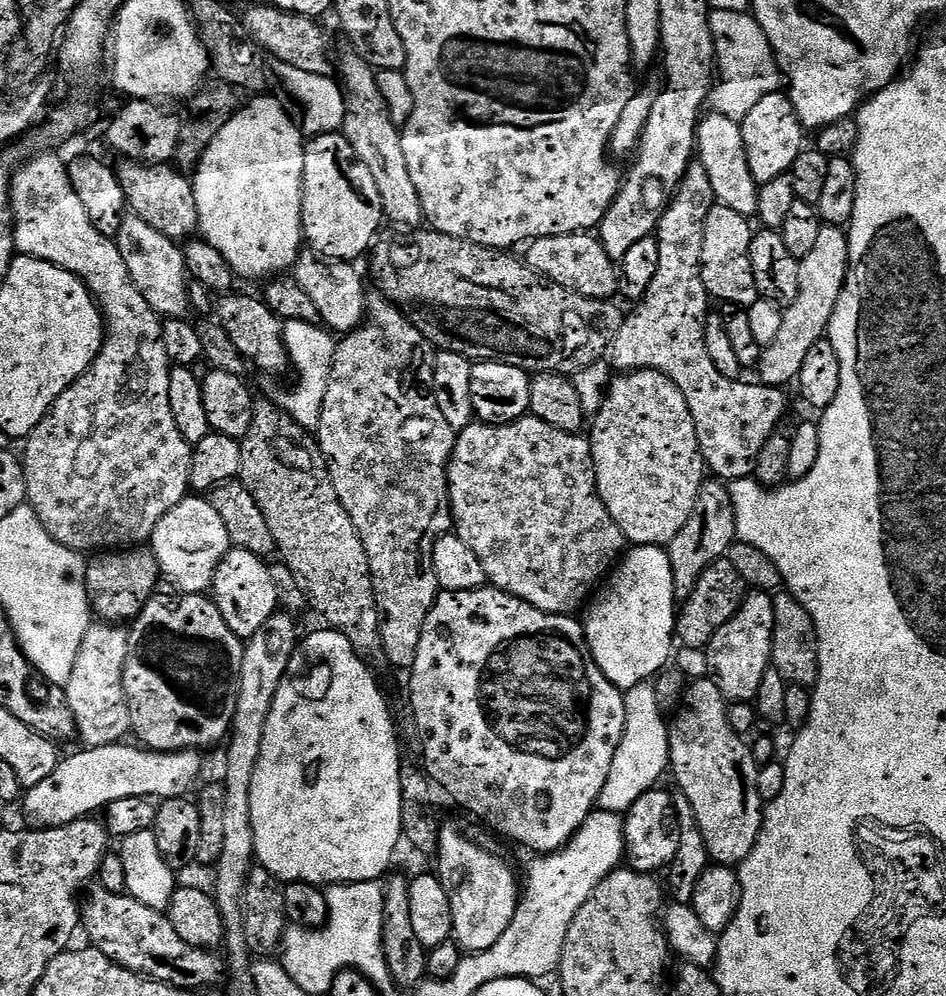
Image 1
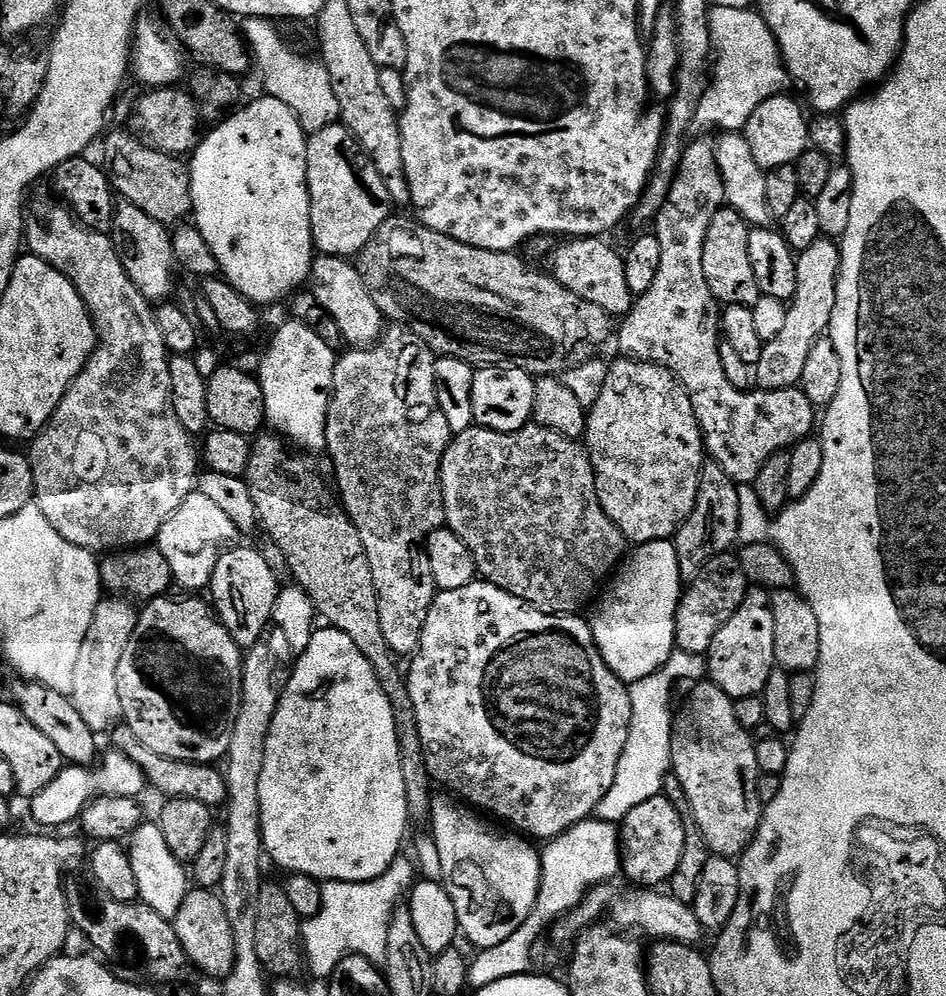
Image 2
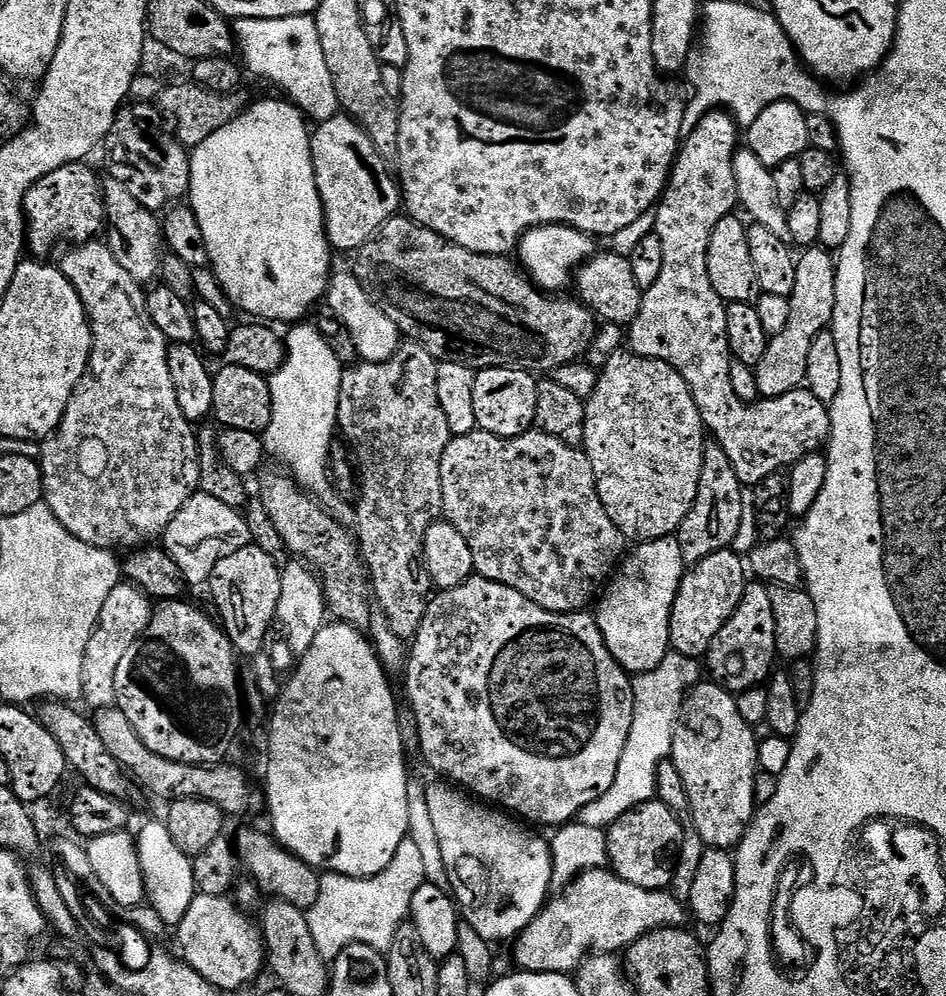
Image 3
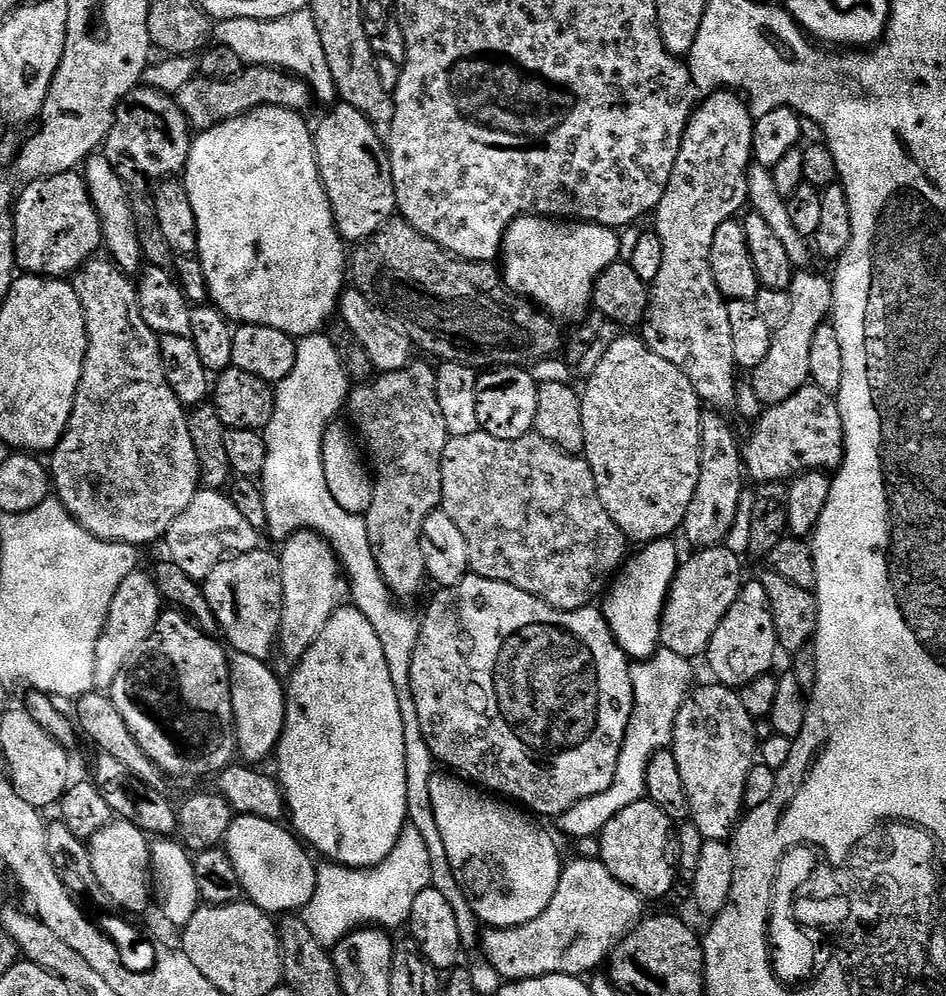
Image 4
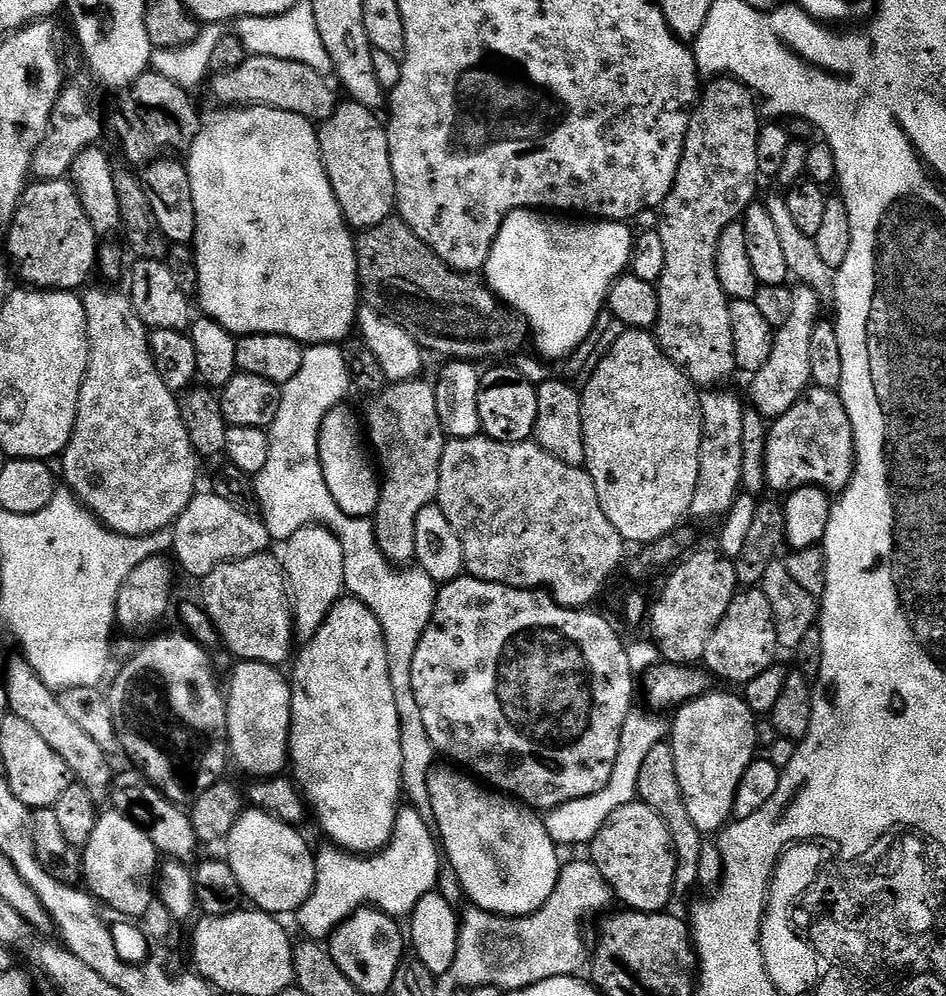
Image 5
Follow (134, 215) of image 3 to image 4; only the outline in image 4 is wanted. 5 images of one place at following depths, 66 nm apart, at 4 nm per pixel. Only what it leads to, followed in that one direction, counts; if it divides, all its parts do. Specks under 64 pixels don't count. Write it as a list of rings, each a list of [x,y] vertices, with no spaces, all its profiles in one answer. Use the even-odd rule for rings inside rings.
[[[93,154],[84,161],[82,175],[90,198],[94,202],[94,210],[100,219],[102,226],[103,247],[108,248],[107,255],[117,268],[129,274],[136,274],[141,271],[145,258],[142,250],[142,243],[139,242],[138,226],[135,224],[134,214],[131,212],[132,201],[130,199],[129,185],[114,170],[114,166],[108,157],[103,154]]]

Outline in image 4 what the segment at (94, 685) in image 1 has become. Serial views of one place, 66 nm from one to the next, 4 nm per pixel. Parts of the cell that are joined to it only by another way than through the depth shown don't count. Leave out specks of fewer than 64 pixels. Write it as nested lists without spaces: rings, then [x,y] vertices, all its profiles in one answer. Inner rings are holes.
[[[137,570],[122,578],[122,586],[118,586],[118,594],[114,594],[114,602],[110,602],[108,617],[94,654],[94,682],[97,689],[111,689],[114,678],[118,678],[118,670],[122,670],[122,666],[126,666],[126,658],[130,658],[130,654],[134,654],[134,650],[138,650],[138,646],[142,646],[142,642],[150,638],[165,608],[166,601],[160,595],[152,574]]]

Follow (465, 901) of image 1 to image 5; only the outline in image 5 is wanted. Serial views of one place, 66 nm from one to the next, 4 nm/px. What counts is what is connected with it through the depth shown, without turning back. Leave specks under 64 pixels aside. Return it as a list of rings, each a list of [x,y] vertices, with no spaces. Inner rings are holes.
[[[445,764],[435,765],[427,775],[433,821],[449,867],[455,873],[465,897],[475,906],[500,916],[529,916],[549,900],[560,877],[559,847],[550,838],[543,819],[529,806],[494,791],[471,775]]]

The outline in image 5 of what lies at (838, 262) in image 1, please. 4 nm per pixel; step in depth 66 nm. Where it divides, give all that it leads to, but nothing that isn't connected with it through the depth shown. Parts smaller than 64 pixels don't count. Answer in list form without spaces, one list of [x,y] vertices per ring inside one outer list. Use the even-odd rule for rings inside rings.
[[[797,283],[792,288],[794,302],[790,305],[790,319],[786,326],[775,329],[774,346],[770,350],[770,358],[766,358],[766,366],[751,377],[752,401],[751,407],[766,418],[775,418],[786,414],[794,402],[801,400],[812,384],[810,374],[810,338],[814,338],[814,326],[821,323],[820,304],[822,298],[810,286]]]

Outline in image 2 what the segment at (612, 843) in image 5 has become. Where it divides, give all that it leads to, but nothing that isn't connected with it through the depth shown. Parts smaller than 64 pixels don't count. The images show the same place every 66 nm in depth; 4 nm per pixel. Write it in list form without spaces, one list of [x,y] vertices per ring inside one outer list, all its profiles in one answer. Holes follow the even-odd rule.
[[[661,794],[630,810],[618,827],[623,878],[625,876],[636,883],[633,885],[648,890],[667,885],[674,870],[678,870],[678,862],[682,862],[682,850],[686,846],[686,830],[682,826],[682,818],[678,818],[678,810],[674,810],[671,802]]]

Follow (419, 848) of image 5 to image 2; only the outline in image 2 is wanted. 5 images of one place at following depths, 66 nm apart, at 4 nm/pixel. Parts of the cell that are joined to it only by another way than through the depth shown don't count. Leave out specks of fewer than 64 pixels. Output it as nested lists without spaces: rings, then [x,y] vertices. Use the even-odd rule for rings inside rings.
[[[404,859],[395,860],[381,876],[373,880],[329,880],[321,887],[320,909],[316,916],[309,916],[300,925],[307,971],[328,978],[347,956],[365,956],[372,964],[383,965],[388,923],[402,897],[411,893],[418,876],[417,865],[411,859]]]

